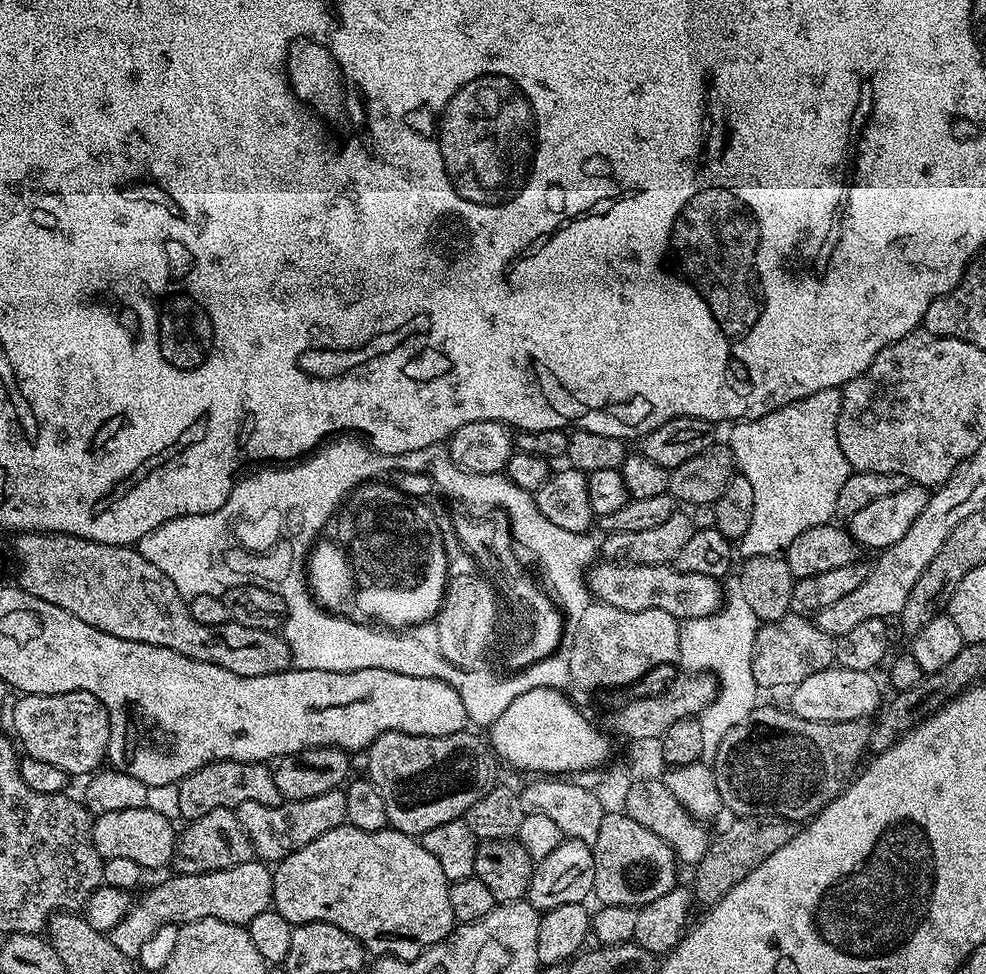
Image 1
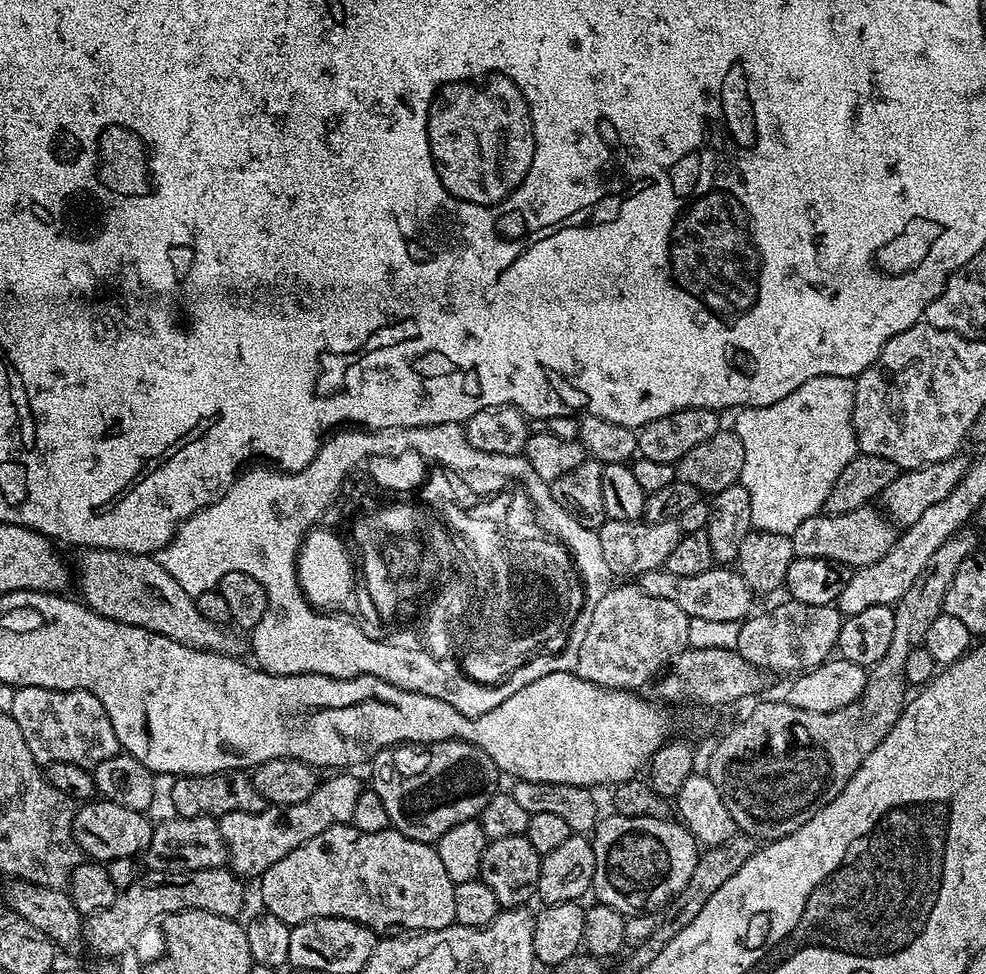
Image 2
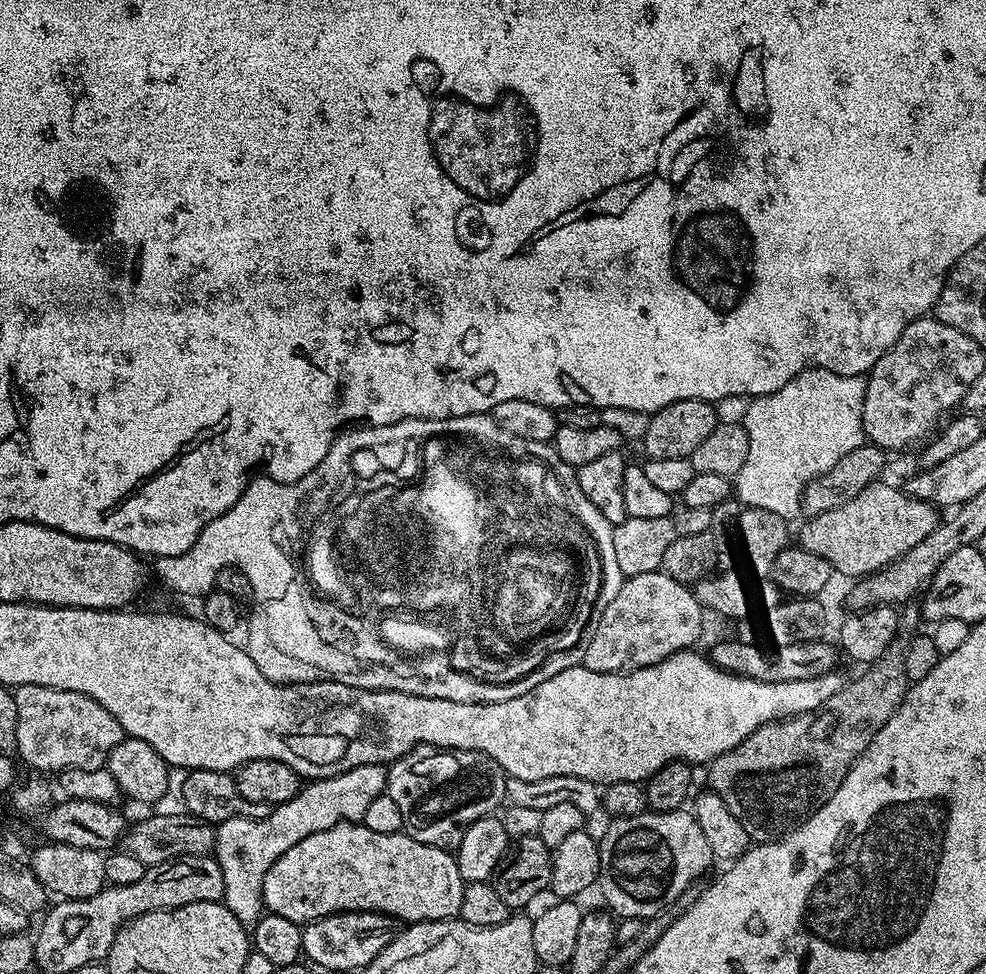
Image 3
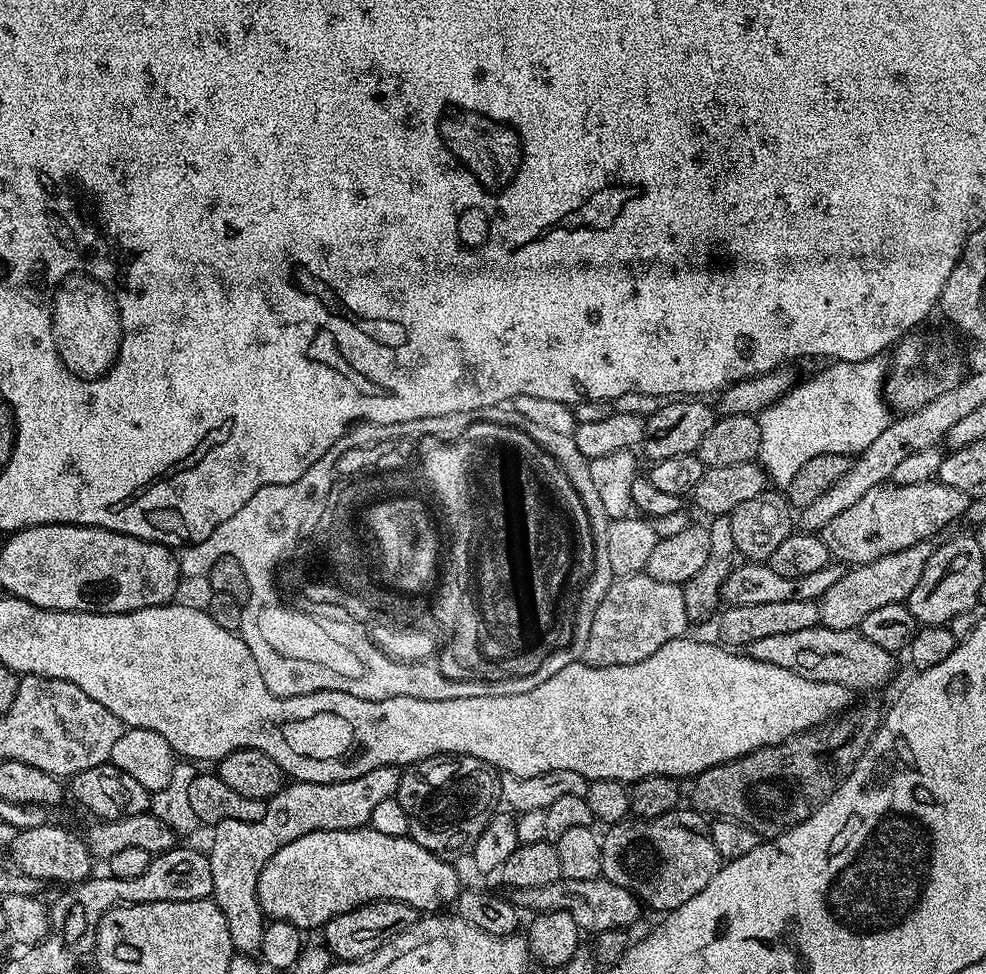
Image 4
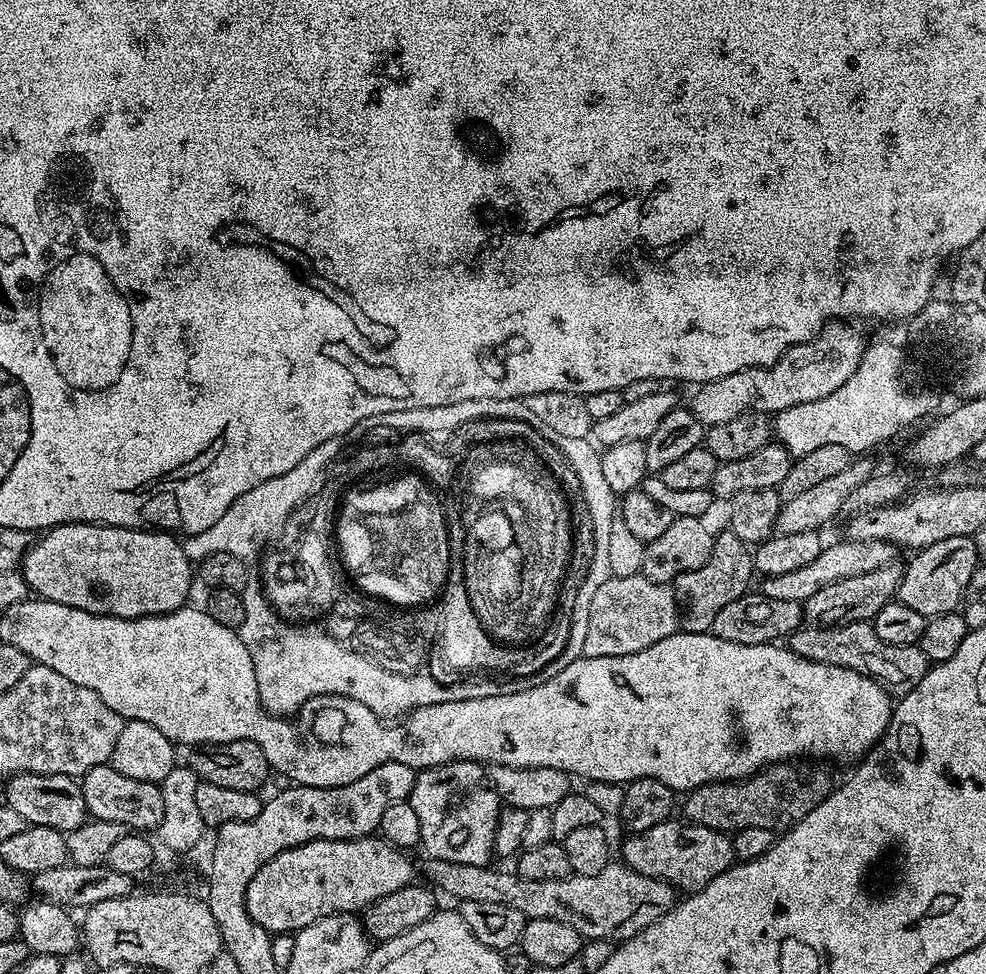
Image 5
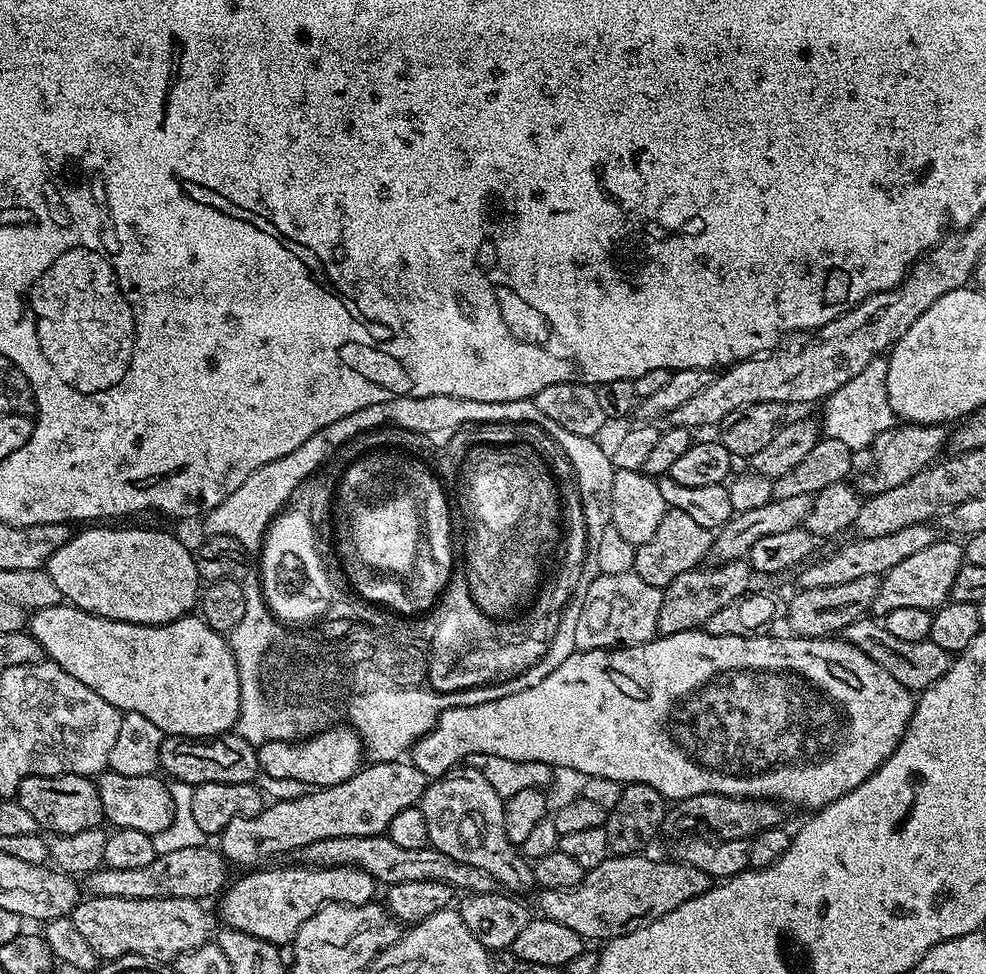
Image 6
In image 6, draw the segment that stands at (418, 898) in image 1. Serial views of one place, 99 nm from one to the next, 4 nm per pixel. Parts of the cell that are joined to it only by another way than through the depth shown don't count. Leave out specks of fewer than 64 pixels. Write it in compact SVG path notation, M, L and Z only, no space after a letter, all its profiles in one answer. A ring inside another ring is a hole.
M350 866L314 868L268 868L248 870L231 881L223 889L220 900L220 916L223 923L234 930L242 930L254 938L262 938L274 945L291 944L302 922L327 904L371 904L378 889L377 880L366 870Z

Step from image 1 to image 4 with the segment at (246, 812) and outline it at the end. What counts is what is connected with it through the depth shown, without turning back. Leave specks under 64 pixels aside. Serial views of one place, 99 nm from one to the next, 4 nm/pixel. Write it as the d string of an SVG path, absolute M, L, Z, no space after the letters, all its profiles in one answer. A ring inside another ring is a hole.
M389 766L387 768L375 768L366 774L362 774L353 780L340 780L336 784L306 784L303 782L289 783L277 796L273 796L271 800L266 803L266 814L262 814L262 818L258 818L258 822L238 822L237 820L227 820L221 824L215 825L211 829L212 832L212 849L207 849L206 855L210 862L210 874L214 874L214 886L212 887L211 899L215 900L216 905L222 910L222 914L226 914L226 922L230 926L230 942L236 952L247 952L249 954L259 953L262 946L262 936L264 927L266 925L266 917L262 906L258 902L258 878L262 874L262 870L266 866L266 862L270 862L270 858L274 858L274 854L278 854L278 850L282 850L282 846L290 846L290 842L294 842L294 838L302 838L302 834L310 834L318 830L350 830L351 828L362 828L368 824L370 814L374 814L380 803L393 799L400 785L401 769L396 766Z

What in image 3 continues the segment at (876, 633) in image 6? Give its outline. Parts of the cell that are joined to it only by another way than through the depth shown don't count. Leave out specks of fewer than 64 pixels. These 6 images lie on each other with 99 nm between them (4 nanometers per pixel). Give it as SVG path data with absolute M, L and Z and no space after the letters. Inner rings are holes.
M735 638L720 640L710 651L710 659L723 672L732 672L735 676L754 678L762 682L794 682L815 676L827 677L836 656L832 648L824 644L823 639L808 640L805 644L787 644L781 648L747 644Z

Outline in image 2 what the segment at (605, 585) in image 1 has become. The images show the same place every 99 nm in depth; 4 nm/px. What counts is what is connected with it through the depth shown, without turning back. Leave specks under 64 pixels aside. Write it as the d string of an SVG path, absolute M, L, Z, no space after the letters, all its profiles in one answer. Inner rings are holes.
M663 566L640 574L638 587L654 598L666 598L666 602L674 602L674 606L680 607L689 618L709 622L740 622L750 612L749 588L732 566L714 566L702 574L670 574L667 566Z

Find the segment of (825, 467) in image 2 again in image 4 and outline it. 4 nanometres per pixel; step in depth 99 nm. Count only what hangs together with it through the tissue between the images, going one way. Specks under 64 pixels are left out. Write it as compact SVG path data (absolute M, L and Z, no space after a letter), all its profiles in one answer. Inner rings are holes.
M883 355L862 362L832 362L809 380L801 379L778 402L759 413L760 451L758 463L764 469L769 481L776 486L786 486L810 462L820 454L842 454L855 457L864 452L882 430L890 423L889 405L884 399L884 382L888 378L889 361Z

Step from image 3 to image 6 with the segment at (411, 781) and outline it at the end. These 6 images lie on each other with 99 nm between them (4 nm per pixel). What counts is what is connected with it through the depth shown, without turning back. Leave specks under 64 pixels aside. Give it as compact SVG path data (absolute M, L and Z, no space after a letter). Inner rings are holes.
M457 766L429 783L418 807L422 814L426 814L426 830L431 847L442 850L442 854L450 854L450 858L458 862L486 870L486 874L490 874L501 889L512 894L524 894L520 892L536 888L536 879L532 864L524 859L519 847L506 838L504 802L505 797L500 796L476 768Z

